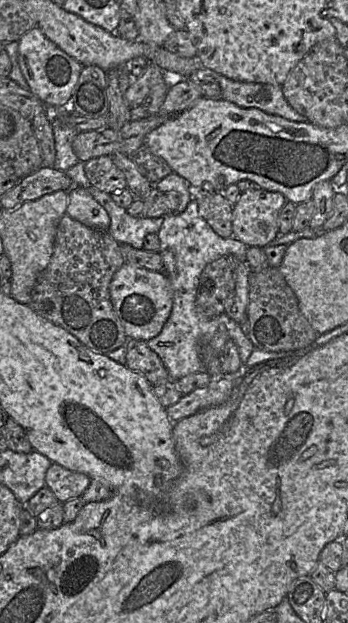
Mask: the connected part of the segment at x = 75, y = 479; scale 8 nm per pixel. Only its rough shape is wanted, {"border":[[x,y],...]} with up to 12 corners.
{"border":[[52,463],[46,486],[60,503],[81,497],[86,474]]}

